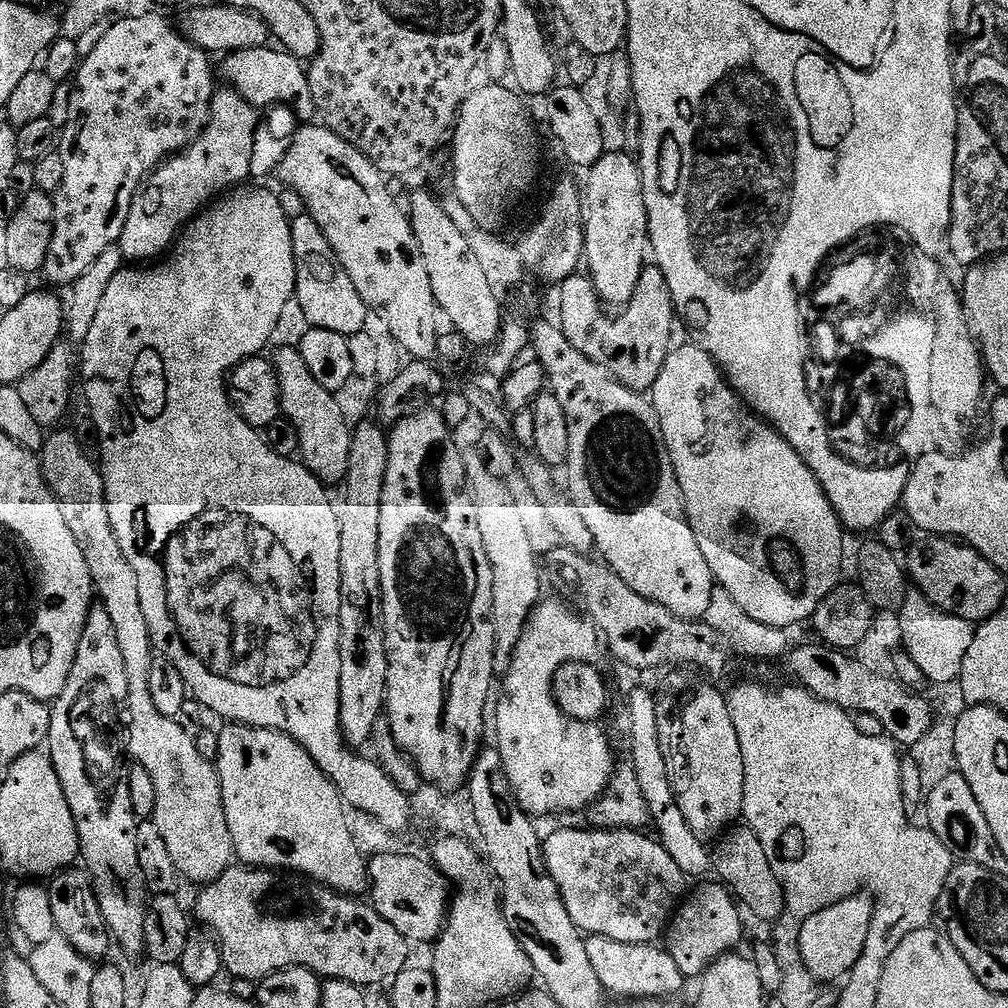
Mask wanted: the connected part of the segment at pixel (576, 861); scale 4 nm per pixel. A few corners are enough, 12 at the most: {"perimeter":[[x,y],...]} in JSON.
{"perimeter":[[560,828],[544,861],[581,933],[651,944],[690,880],[659,839]]}

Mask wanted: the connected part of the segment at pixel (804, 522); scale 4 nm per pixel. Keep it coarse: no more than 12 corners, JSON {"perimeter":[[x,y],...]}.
{"perimeter":[[673,347],[650,399],[715,583],[792,630],[841,583],[816,475]]}

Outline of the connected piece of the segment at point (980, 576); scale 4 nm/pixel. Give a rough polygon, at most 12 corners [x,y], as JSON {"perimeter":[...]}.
{"perimeter":[[952,538],[907,553],[936,607],[983,622],[1006,603],[1005,573]]}

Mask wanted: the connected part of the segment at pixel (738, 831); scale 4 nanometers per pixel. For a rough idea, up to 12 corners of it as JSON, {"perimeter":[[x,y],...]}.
{"perimeter":[[747,825],[712,850],[713,871],[760,920],[785,913],[784,888]]}

